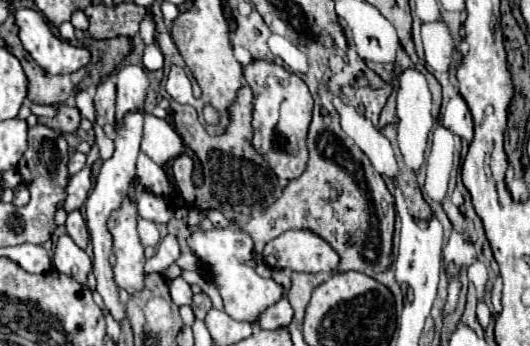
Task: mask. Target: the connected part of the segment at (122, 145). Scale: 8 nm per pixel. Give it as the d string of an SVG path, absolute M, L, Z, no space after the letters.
M133 111L133 113L125 115L121 127L115 127L115 129L117 129L115 155L103 163L103 167L99 171L99 177L95 181L95 187L89 193L89 199L85 203L85 211L87 211L87 227L91 231L93 253L95 253L95 257L93 257L93 273L97 277L97 293L103 297L103 303L111 311L111 315L117 321L121 321L121 319L125 319L125 309L119 303L119 287L113 281L113 271L111 271L111 265L109 265L109 255L111 255L113 239L111 239L111 235L107 231L107 219L109 219L109 213L115 211L121 205L123 197L129 191L129 183L135 177L135 161L137 161L139 143L141 143L141 131L143 131L143 113Z

